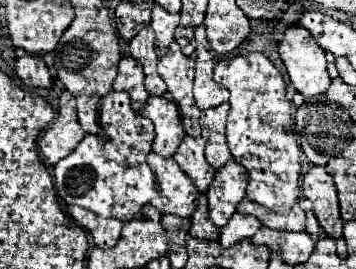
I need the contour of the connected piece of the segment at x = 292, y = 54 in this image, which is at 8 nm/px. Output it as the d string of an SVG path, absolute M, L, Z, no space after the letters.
M299 25L287 27L279 43L279 57L289 73L291 85L305 97L327 91L331 77L327 73L325 51L315 43L311 33Z

